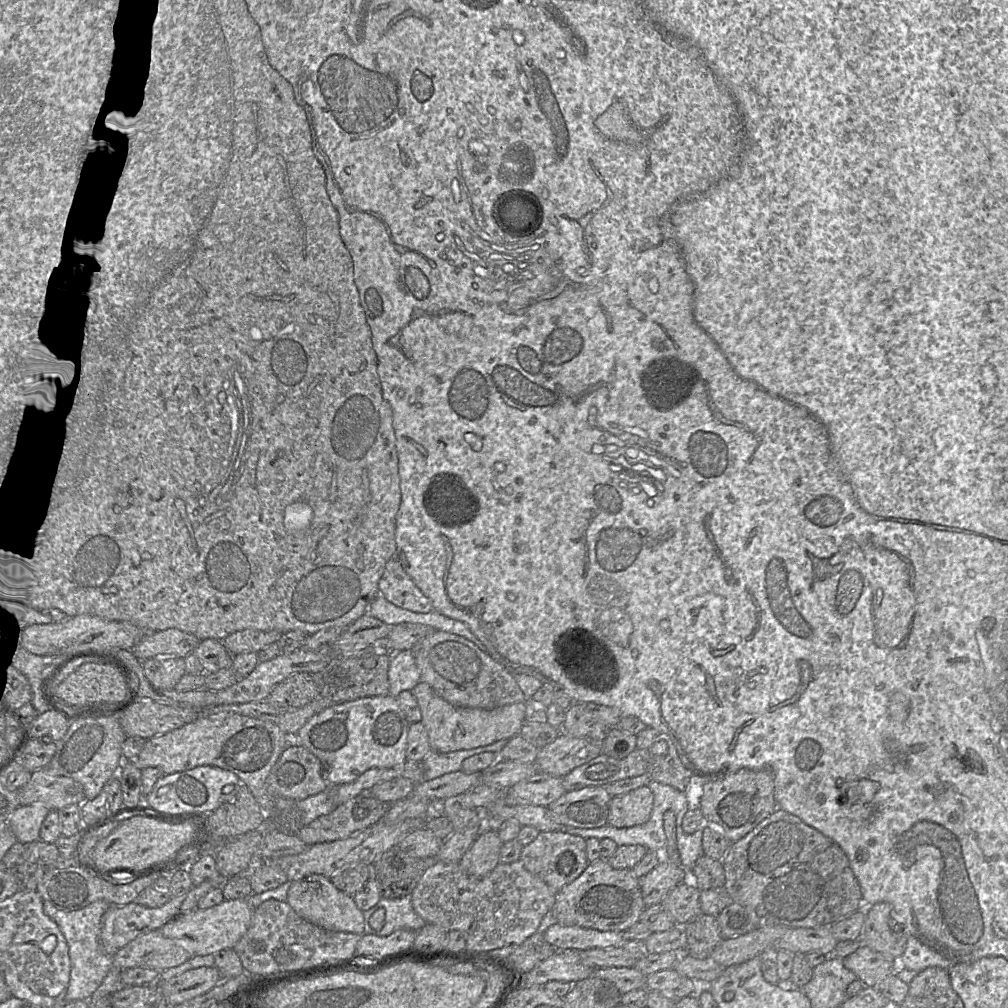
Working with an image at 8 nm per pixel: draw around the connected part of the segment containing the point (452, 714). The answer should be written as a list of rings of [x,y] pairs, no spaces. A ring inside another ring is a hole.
[[[420,681],[411,692],[422,713],[431,749],[439,753],[472,749],[490,745],[503,739],[510,739],[520,733],[525,723],[525,702],[507,704],[492,710],[471,707],[455,707],[442,699],[425,682]]]

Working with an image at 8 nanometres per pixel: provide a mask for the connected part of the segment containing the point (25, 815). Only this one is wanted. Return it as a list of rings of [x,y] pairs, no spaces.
[[[43,802],[19,805],[8,819],[17,841],[34,843],[39,840],[41,825],[50,811],[50,807]]]

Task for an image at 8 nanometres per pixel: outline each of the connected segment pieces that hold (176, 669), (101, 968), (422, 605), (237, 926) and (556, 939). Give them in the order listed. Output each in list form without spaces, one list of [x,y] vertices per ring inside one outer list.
[[[153,657],[142,664],[145,677],[157,689],[173,689],[186,673],[183,657]]]
[[[105,900],[94,901],[87,906],[71,911],[43,902],[43,911],[58,925],[67,945],[70,958],[70,978],[65,994],[65,1003],[72,1000],[88,1000],[109,972],[113,955],[105,951],[101,942],[101,919],[110,904]]]
[[[391,558],[387,562],[384,572],[379,580],[378,587],[378,594],[382,594],[386,600],[398,607],[419,613],[431,612],[434,609],[431,601],[417,587],[396,558]]]
[[[247,899],[225,900],[207,909],[195,908],[188,913],[179,915],[160,927],[160,932],[168,938],[174,939],[189,954],[205,956],[214,954],[226,948],[233,948],[246,933],[253,915]]]
[[[554,924],[544,933],[545,940],[557,950],[584,951],[593,948],[622,947],[624,932],[599,931],[578,926]]]

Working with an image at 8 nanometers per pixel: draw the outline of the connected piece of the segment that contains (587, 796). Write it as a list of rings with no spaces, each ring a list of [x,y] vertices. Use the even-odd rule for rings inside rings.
[[[589,786],[566,792],[548,808],[558,823],[564,826],[594,829],[608,824],[612,797],[603,786]]]

